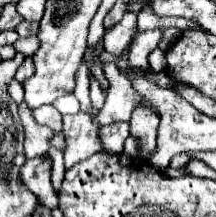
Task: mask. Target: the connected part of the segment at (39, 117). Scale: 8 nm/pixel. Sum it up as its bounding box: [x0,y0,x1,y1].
[32,106,62,132]

